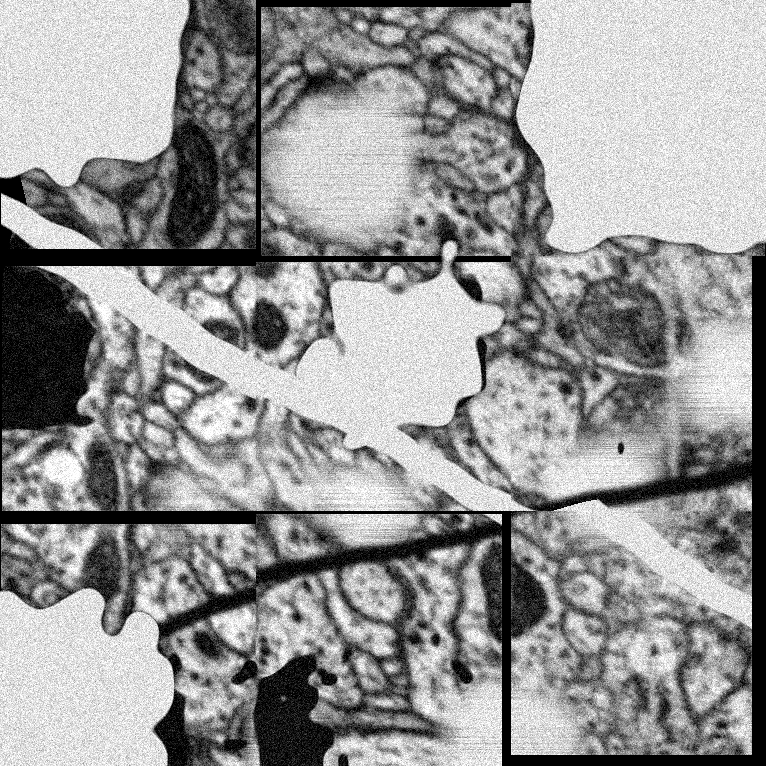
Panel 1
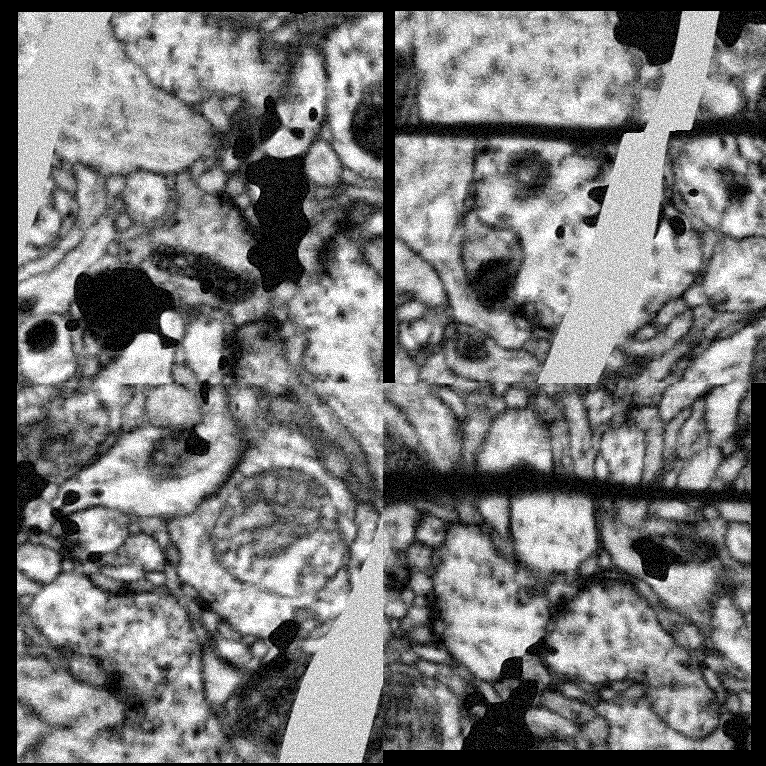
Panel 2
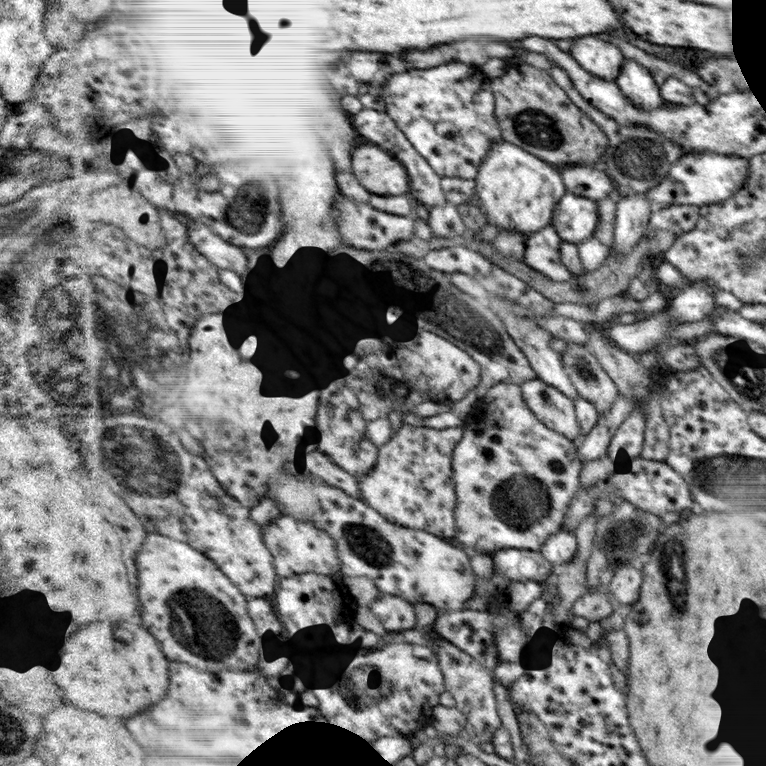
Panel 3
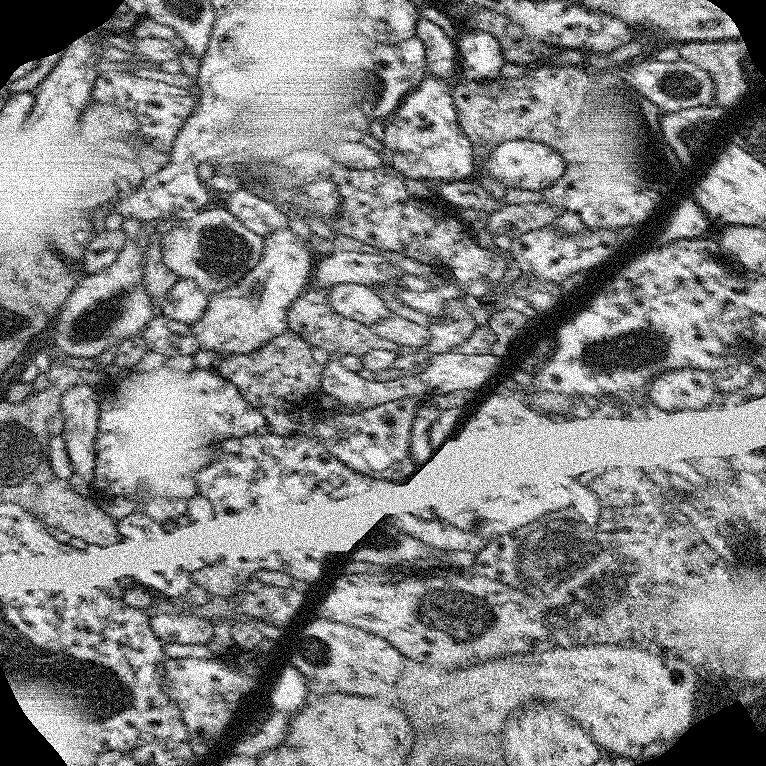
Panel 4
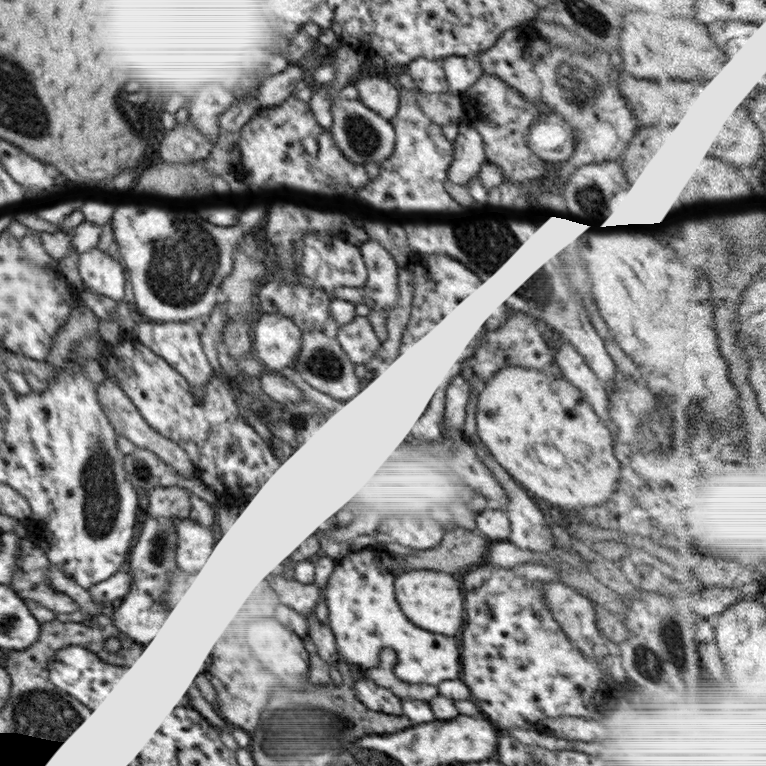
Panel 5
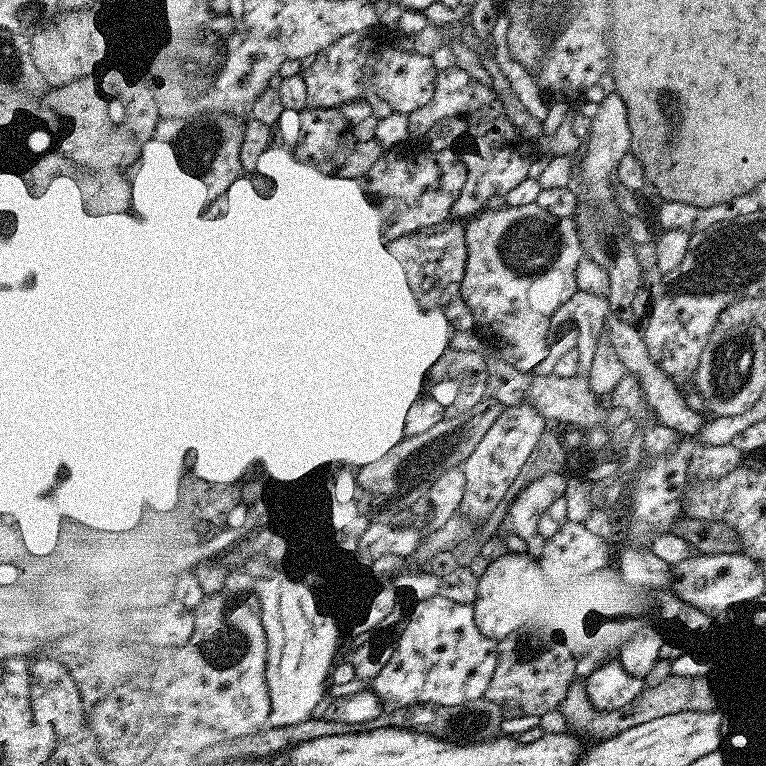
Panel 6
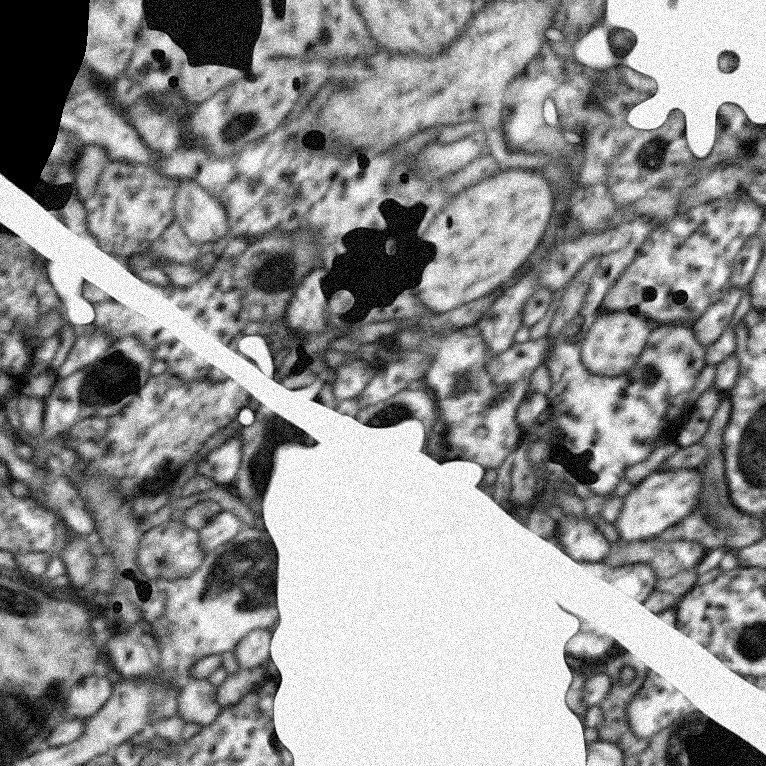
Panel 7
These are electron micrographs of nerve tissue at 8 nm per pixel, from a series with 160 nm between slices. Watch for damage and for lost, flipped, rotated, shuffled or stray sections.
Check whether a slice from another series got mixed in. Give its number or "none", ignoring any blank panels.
2

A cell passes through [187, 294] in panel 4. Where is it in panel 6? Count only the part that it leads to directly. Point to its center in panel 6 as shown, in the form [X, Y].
[591, 278]

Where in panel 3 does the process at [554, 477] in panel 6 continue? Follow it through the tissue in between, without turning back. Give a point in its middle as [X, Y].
[541, 254]

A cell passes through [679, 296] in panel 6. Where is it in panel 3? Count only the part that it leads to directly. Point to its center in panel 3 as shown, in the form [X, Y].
[727, 467]

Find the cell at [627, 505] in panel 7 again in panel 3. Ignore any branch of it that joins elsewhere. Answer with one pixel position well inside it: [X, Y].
[518, 192]

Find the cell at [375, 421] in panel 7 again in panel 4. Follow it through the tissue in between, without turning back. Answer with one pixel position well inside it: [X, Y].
[407, 333]

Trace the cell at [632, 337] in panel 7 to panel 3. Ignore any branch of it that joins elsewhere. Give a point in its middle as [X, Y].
[381, 173]

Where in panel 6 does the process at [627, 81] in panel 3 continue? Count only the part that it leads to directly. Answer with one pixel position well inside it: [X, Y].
[641, 650]

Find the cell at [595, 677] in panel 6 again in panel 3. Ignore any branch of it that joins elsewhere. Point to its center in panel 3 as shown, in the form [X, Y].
[601, 58]

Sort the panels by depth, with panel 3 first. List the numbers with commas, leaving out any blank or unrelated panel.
3, 6, 1, 4, 5, 7

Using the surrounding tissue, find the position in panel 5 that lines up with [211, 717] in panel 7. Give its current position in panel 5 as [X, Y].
[41, 235]

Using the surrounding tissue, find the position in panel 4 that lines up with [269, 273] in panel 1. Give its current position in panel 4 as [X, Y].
[214, 320]

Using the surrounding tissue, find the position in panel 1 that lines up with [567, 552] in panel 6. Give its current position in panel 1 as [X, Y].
[180, 590]

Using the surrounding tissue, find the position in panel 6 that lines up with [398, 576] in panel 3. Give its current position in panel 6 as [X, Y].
[400, 179]

